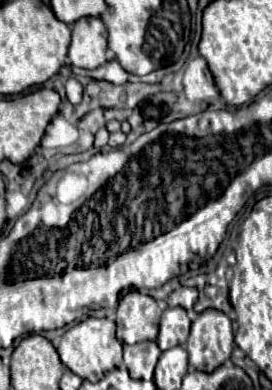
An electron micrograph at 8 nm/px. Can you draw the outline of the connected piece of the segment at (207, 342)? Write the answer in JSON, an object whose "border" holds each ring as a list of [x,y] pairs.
{"border":[[[205,310],[191,324],[191,334],[185,344],[189,364],[201,372],[213,372],[233,352],[233,326],[229,316],[219,310]]]}

